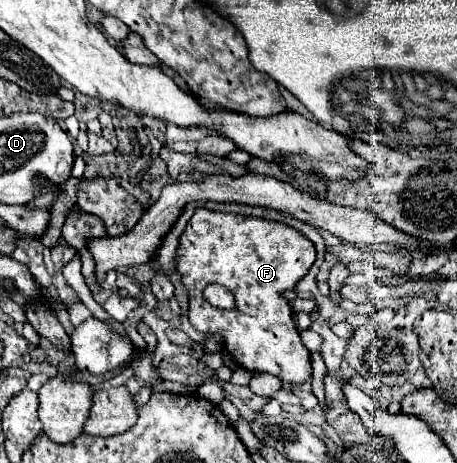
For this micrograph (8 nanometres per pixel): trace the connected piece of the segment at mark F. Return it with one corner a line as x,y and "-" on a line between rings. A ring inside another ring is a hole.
197,208
191,220
187,222
187,228
179,238
177,254
173,260
177,272
181,274
181,282
189,294
187,316
193,328
203,332
205,336
219,334
223,338
223,350
229,352
229,356
235,360
237,366
249,372
269,372
285,384
303,384
311,378
311,354
301,342
299,330
295,328
293,322
293,310
283,292
293,290
297,282
309,272
313,262
315,262
315,246
297,230
263,218
211,212
205,208
-
209,284
221,284
229,288
235,296
235,308
221,310
207,304
207,300
203,298
203,290

